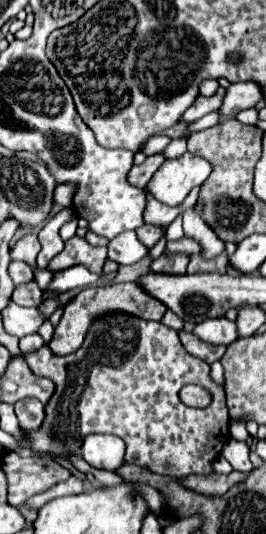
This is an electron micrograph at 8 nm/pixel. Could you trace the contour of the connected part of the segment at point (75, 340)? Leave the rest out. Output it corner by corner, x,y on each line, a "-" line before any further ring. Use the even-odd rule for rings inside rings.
108,284
98,288
84,288
74,300
70,300
70,304
66,304
64,316
60,324
54,328
52,342
44,344
34,352
24,354
24,360
28,362
32,372
36,372
38,376
48,376
56,384
56,392
50,398
50,404
46,406
46,420
42,428
36,432
30,432
32,448
36,452
50,452
50,454
68,458
70,454
80,452
80,446
86,434
90,432
114,434
126,442
128,464
138,464
156,474
174,476
174,478
212,472
212,462
218,458
222,446
230,438
230,414
226,406
224,388
216,386
210,380
208,376
210,366
204,360
184,350
178,338
178,332
164,326
162,322
148,322
148,320
162,320
166,310
168,308
160,300
154,300
154,296
150,296
140,284
-
186,384
200,384
202,388
206,388
212,394
210,406
206,408
186,406
178,396
180,388

